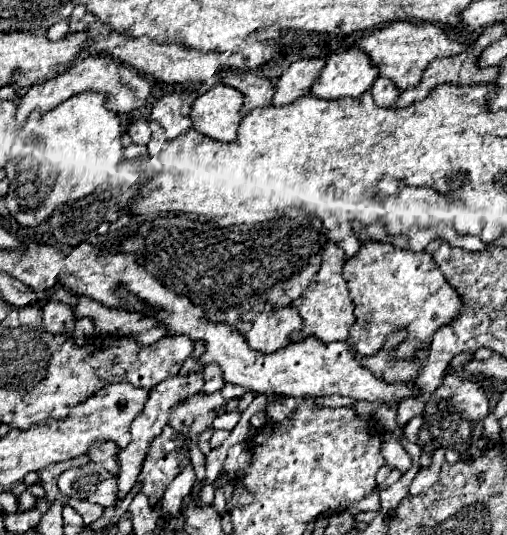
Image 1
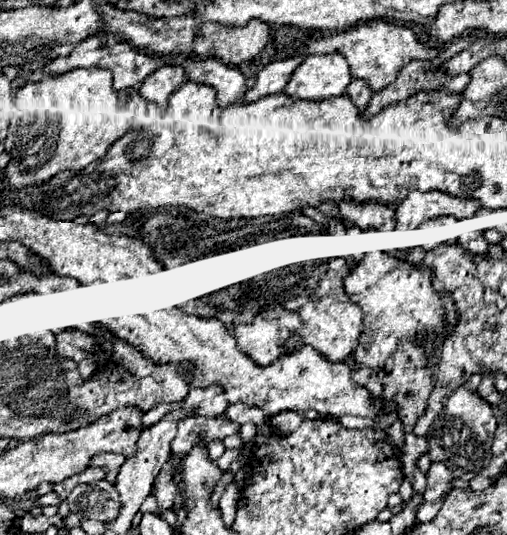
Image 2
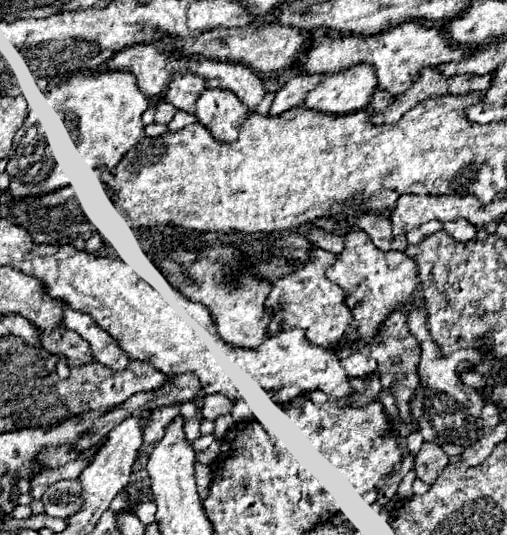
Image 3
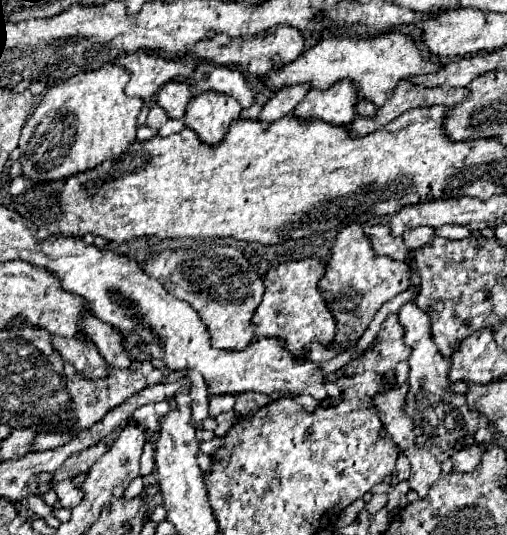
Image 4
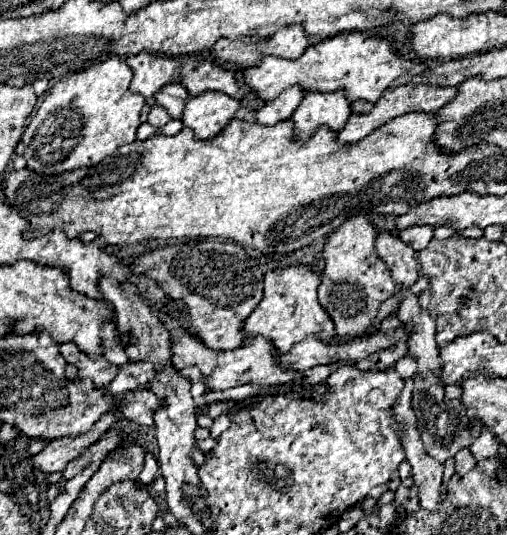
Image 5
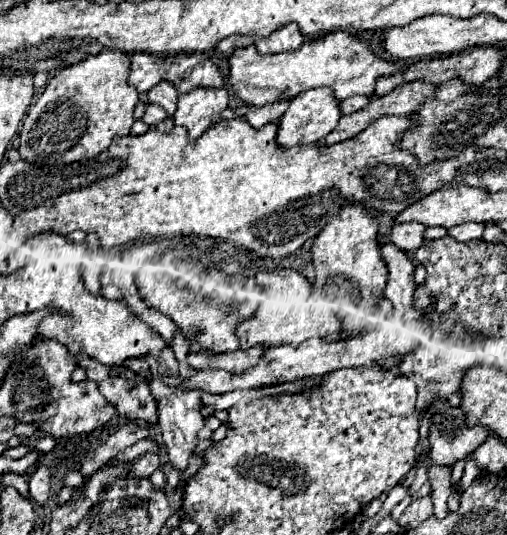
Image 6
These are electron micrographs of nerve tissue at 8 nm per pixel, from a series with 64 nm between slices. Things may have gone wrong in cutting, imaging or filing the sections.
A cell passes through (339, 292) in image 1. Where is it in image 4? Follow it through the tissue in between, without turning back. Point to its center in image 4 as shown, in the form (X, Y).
(292, 309)

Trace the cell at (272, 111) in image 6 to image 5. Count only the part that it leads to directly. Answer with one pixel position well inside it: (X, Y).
(281, 109)

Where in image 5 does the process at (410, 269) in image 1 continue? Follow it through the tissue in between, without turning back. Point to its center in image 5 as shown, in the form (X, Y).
(356, 280)

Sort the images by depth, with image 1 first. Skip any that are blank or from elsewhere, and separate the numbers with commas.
1, 2, 3, 4, 5, 6

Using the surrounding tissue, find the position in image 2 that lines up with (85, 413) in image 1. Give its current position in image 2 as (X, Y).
(91, 432)

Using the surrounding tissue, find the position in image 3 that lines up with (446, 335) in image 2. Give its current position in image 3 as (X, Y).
(431, 320)

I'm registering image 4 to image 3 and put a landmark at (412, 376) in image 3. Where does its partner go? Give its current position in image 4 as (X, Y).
(405, 381)

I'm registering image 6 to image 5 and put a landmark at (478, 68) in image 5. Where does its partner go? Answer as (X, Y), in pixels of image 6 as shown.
(471, 66)

